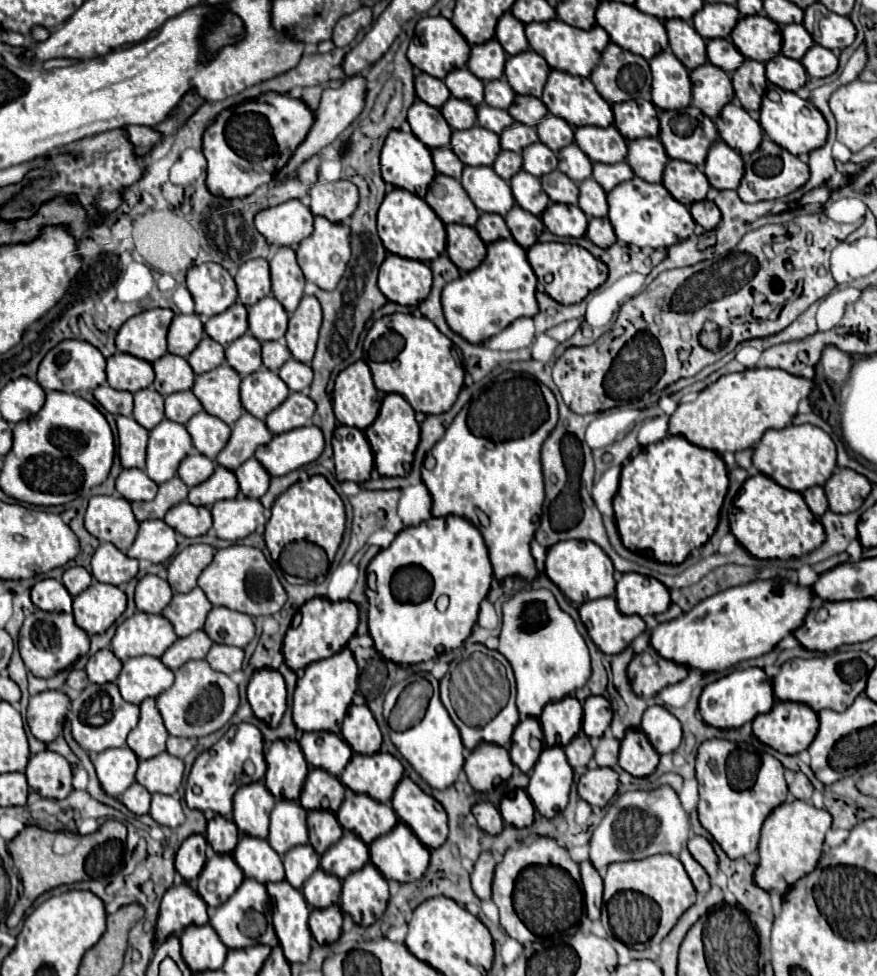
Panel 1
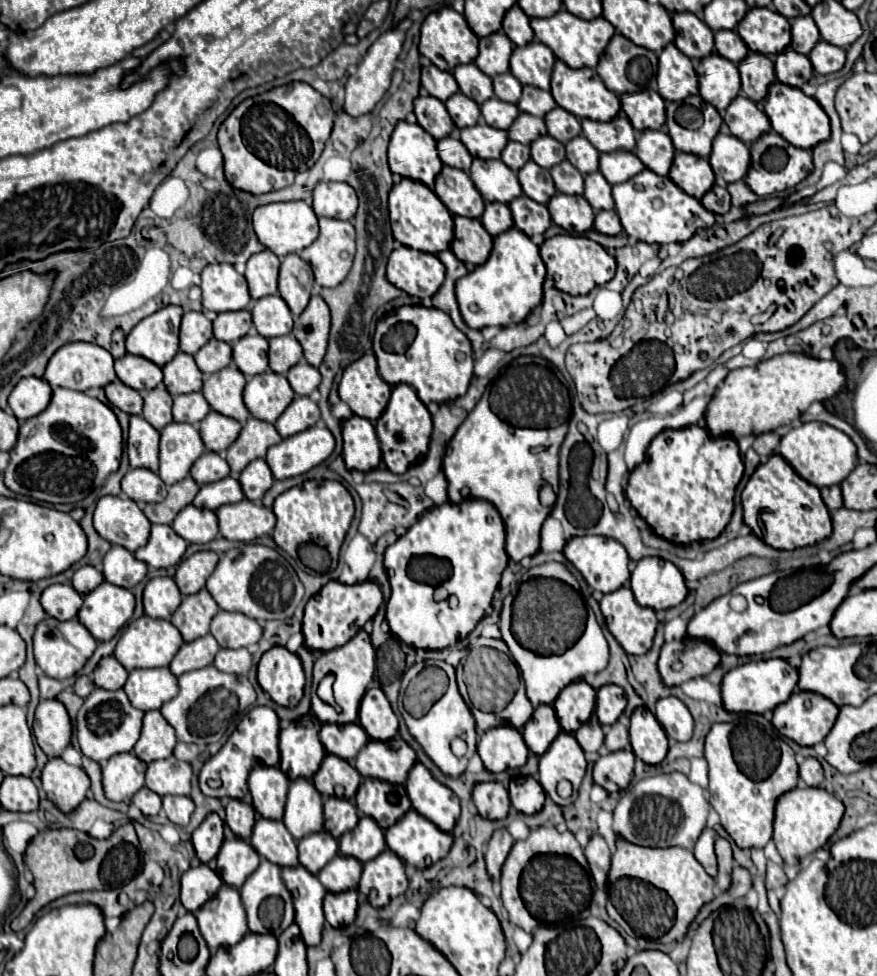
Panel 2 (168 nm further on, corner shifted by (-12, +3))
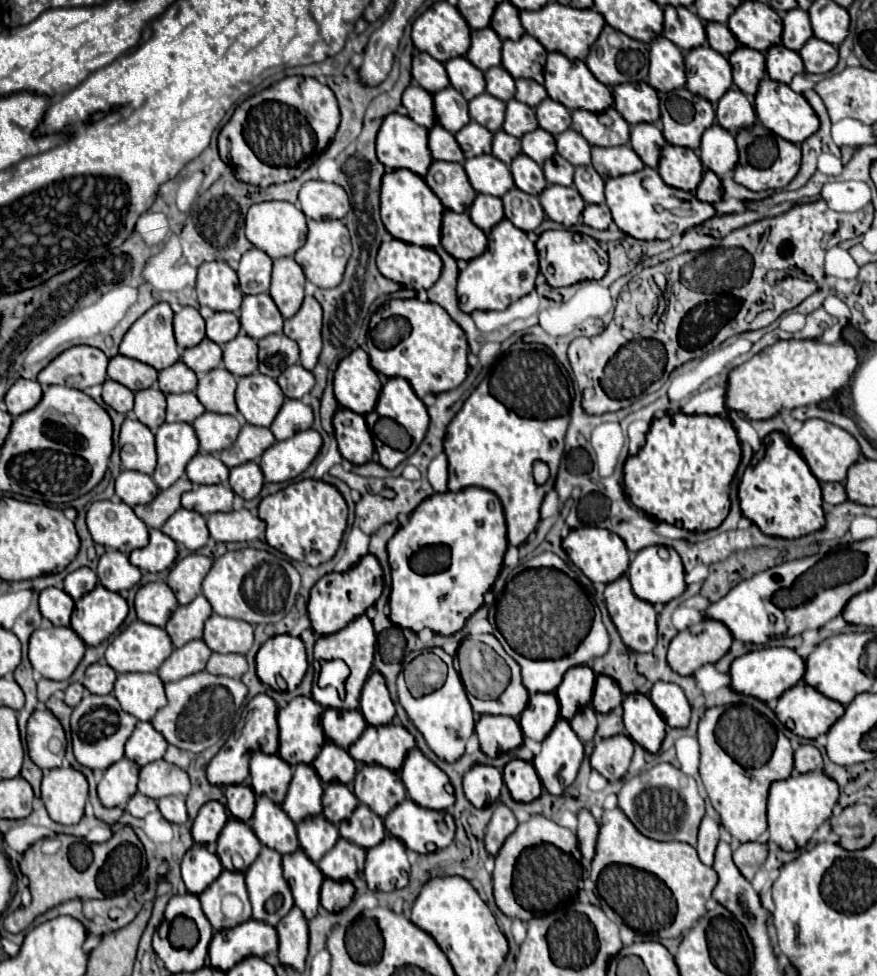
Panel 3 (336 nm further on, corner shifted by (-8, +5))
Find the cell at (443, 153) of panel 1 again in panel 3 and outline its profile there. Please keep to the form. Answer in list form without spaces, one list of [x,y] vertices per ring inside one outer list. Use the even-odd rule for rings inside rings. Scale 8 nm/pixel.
[[[434,124],[428,132],[428,148],[434,160],[448,160],[448,162],[462,162],[464,154],[456,144],[454,134],[444,130],[440,124]]]

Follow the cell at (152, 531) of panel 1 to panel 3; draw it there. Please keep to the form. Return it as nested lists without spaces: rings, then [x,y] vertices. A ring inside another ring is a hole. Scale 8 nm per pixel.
[[[160,530],[150,532],[150,542],[130,554],[130,562],[148,572],[162,572],[176,560],[176,542]]]

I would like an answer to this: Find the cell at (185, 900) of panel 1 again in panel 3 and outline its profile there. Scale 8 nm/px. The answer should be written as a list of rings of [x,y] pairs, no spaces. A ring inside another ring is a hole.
[[[194,844],[182,860],[182,880],[192,894],[202,894],[222,872],[220,858],[204,844]]]

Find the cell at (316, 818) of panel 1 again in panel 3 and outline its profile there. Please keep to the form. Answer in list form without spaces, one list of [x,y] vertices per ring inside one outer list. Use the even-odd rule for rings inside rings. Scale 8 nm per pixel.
[[[326,784],[322,804],[324,804],[322,814],[330,822],[340,824],[342,820],[346,820],[354,812],[354,808],[358,806],[358,800],[346,784]]]

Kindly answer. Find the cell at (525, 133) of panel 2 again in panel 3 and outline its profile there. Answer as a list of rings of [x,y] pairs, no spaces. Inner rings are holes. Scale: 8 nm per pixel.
[[[508,100],[506,102],[506,118],[502,124],[504,132],[522,138],[526,132],[532,132],[538,128],[538,120],[534,114],[534,108],[518,102],[518,100]]]

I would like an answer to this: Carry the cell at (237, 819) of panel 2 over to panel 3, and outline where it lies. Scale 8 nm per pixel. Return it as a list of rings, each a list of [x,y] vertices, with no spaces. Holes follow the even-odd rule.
[[[234,784],[226,786],[226,798],[228,804],[226,808],[232,812],[234,818],[248,822],[254,814],[254,804],[256,804],[256,794],[248,784]]]

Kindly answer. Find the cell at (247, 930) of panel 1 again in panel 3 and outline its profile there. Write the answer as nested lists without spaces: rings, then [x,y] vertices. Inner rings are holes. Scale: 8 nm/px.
[[[264,846],[246,870],[246,886],[252,902],[252,918],[276,926],[294,906],[292,892],[282,874],[282,856]]]

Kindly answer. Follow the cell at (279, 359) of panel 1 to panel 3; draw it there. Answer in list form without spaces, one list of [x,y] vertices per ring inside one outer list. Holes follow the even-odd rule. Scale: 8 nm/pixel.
[[[284,334],[258,340],[258,372],[278,378],[288,366],[298,364],[298,344]]]

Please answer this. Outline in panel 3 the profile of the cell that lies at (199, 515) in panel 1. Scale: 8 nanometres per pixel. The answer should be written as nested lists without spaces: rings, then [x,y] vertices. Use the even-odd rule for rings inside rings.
[[[186,508],[176,510],[162,526],[162,532],[170,536],[176,544],[182,544],[192,552],[208,542],[208,528],[204,516]]]

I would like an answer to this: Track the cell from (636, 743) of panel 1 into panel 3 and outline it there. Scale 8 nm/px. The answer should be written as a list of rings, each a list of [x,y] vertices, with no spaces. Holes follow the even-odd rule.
[[[640,692],[628,694],[622,702],[622,708],[624,708],[624,726],[628,736],[644,750],[652,754],[658,752],[666,736],[664,734],[666,722],[660,716],[660,712],[656,712],[652,700]]]

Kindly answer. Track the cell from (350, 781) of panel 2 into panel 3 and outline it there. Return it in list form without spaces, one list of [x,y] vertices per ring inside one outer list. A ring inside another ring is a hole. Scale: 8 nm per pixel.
[[[332,742],[324,744],[324,748],[320,750],[320,754],[312,762],[312,766],[324,782],[350,784],[354,780],[354,772],[356,772],[356,762],[352,760],[352,756],[344,748],[336,746]]]

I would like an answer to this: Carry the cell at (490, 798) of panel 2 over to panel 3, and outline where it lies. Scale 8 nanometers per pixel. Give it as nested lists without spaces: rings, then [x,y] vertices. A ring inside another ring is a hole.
[[[474,764],[464,774],[464,794],[476,808],[496,802],[502,790],[502,772],[488,764]]]

